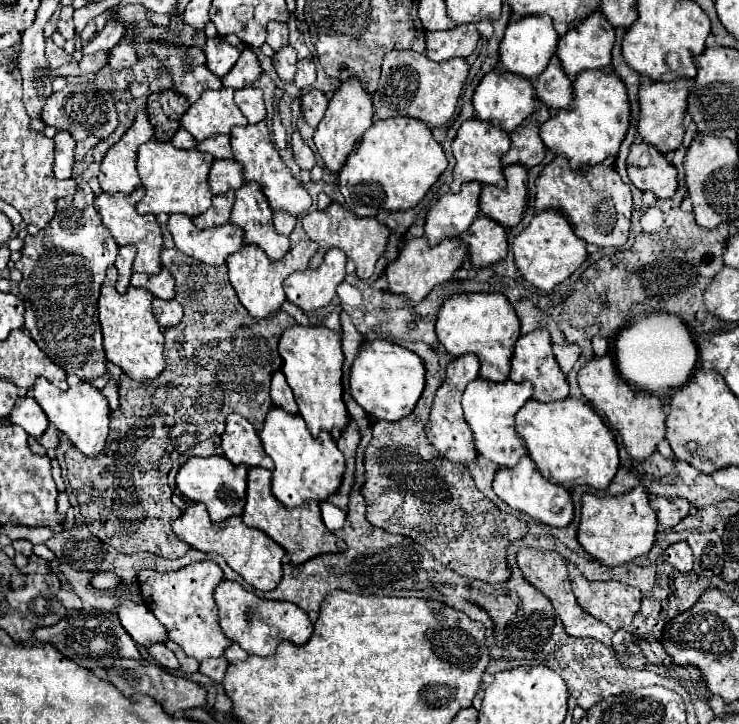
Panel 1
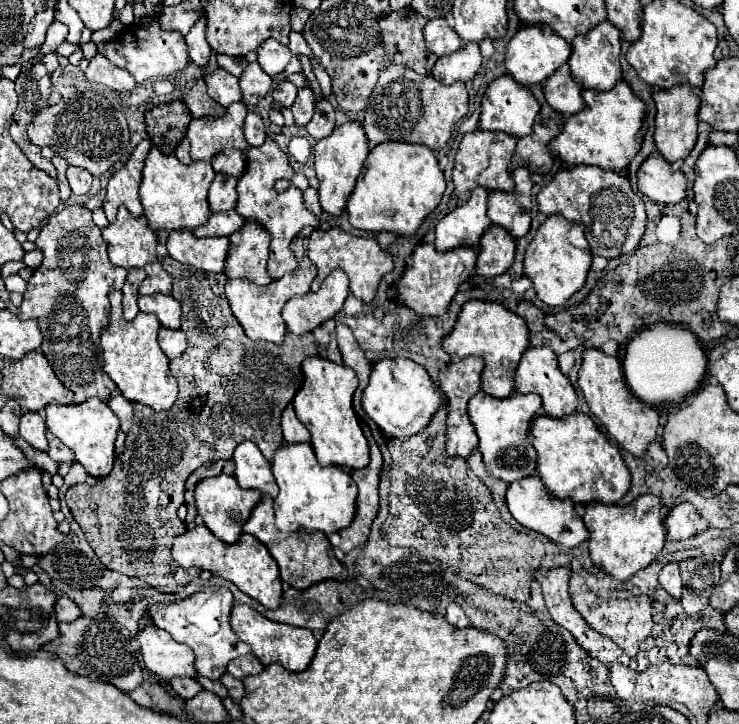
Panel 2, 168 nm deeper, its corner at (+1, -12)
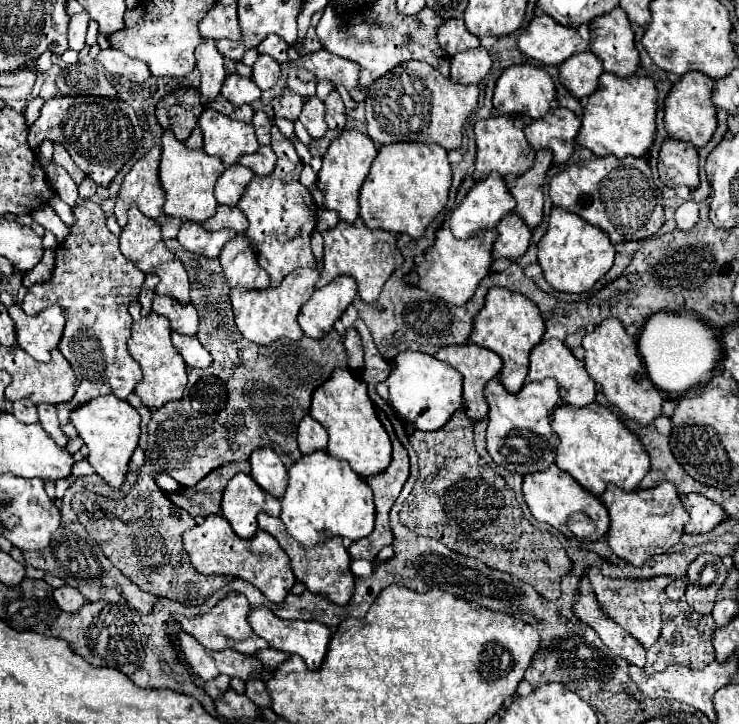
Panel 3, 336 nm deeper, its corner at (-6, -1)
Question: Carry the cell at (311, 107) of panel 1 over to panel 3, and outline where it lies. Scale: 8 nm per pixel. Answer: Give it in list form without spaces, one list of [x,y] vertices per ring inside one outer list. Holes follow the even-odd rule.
[[[331,91],[329,97],[325,99],[325,121],[329,125],[329,129],[343,129],[345,123],[347,123],[347,117],[345,117],[345,105],[339,97],[337,91]]]

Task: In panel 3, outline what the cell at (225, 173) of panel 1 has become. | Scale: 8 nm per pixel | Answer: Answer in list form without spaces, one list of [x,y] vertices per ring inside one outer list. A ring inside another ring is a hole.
[[[233,165],[233,167],[225,169],[225,173],[219,177],[219,181],[215,185],[215,199],[223,205],[235,207],[253,177],[255,177],[255,173],[243,165]]]

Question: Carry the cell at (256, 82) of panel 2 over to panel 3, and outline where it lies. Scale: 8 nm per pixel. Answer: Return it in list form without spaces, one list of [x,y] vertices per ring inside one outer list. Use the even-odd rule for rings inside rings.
[[[259,55],[259,59],[253,65],[253,83],[257,83],[259,89],[267,91],[277,83],[279,75],[281,75],[279,63],[267,55]]]

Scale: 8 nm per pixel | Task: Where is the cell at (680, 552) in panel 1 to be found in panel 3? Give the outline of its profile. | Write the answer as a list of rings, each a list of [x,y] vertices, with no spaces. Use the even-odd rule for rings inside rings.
[[[675,579],[675,581],[665,589],[665,593],[667,593],[667,597],[669,597],[671,601],[681,601],[683,595],[685,595],[685,581],[683,581],[683,579]]]

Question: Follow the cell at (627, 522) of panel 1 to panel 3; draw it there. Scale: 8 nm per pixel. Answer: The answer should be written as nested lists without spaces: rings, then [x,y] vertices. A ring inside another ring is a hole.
[[[669,481],[653,489],[635,491],[623,491],[617,485],[607,485],[607,491],[601,495],[601,501],[609,509],[611,517],[607,541],[613,553],[635,567],[641,567],[653,555],[667,553],[673,545],[677,545],[683,535],[683,527],[689,521],[677,489]]]

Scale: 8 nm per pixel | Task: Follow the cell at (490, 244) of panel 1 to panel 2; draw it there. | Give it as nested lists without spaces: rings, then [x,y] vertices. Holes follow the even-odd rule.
[[[490,226],[480,238],[480,252],[476,260],[476,274],[484,278],[492,278],[504,274],[512,262],[516,252],[516,240],[502,226]]]

